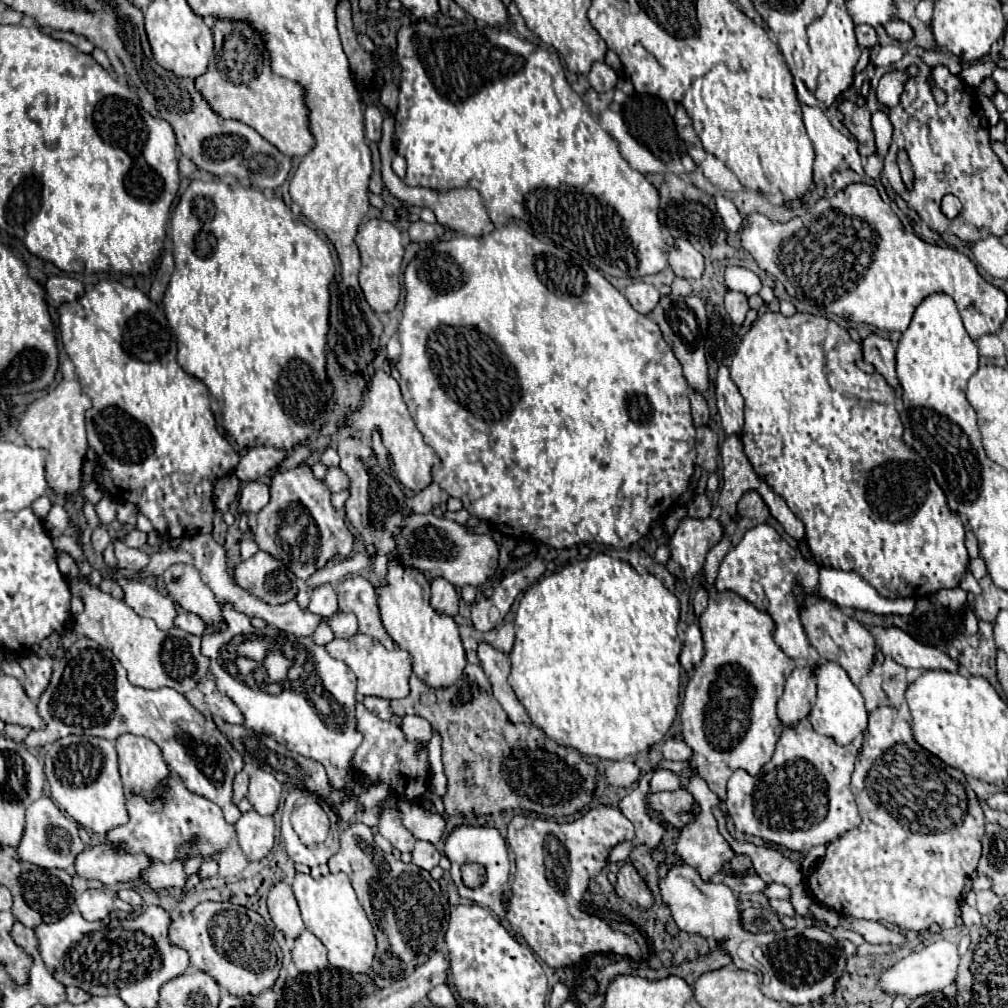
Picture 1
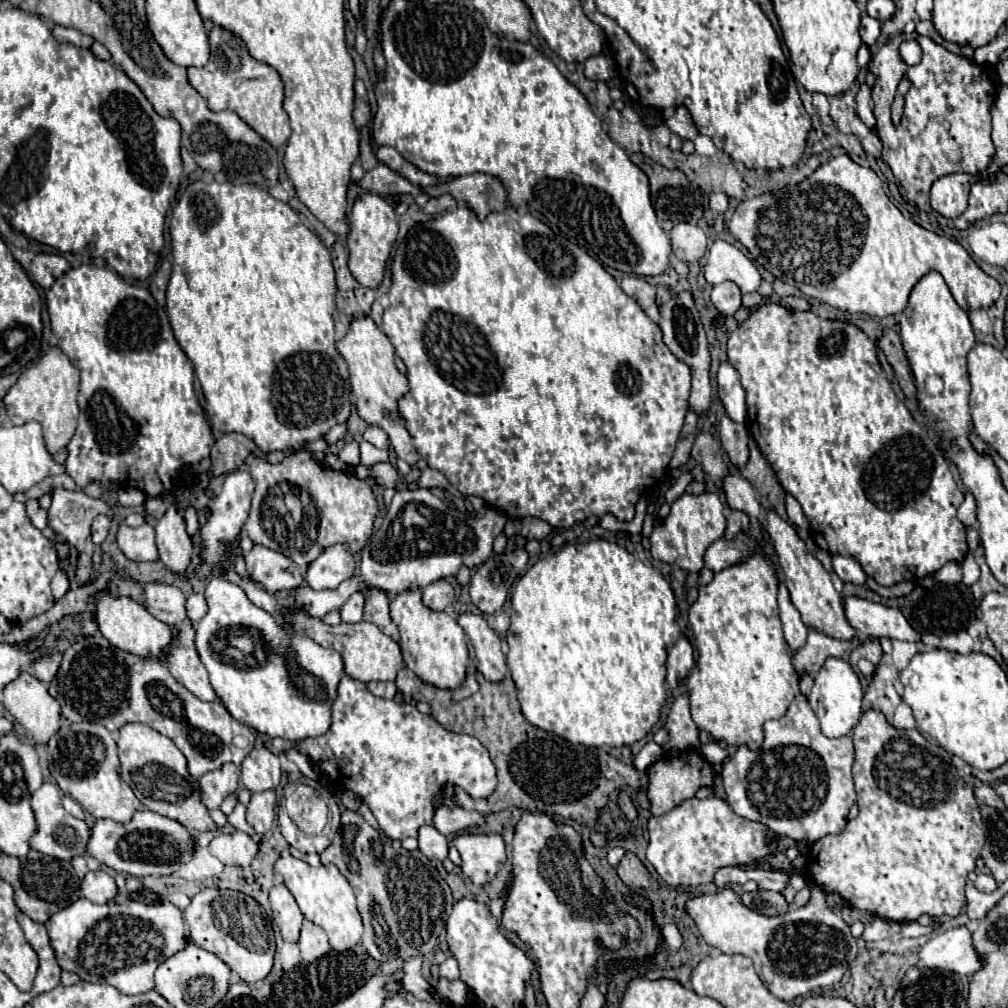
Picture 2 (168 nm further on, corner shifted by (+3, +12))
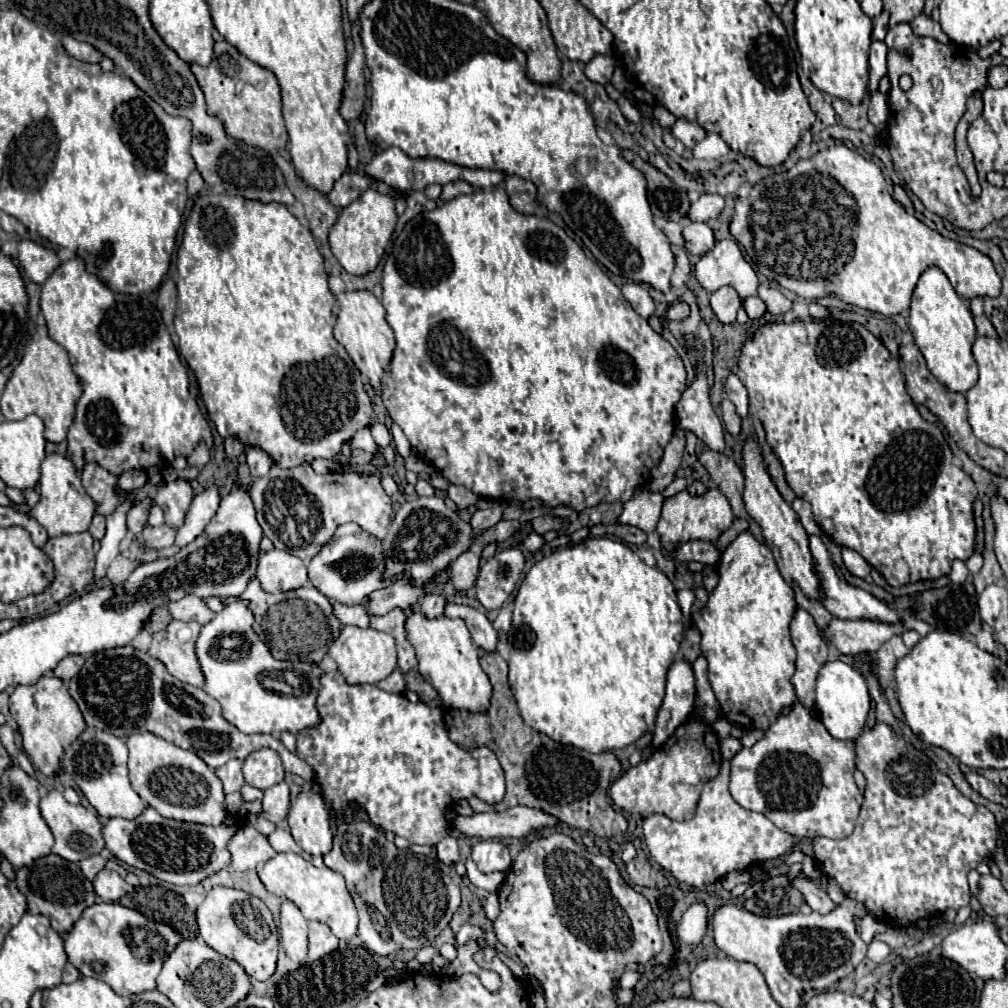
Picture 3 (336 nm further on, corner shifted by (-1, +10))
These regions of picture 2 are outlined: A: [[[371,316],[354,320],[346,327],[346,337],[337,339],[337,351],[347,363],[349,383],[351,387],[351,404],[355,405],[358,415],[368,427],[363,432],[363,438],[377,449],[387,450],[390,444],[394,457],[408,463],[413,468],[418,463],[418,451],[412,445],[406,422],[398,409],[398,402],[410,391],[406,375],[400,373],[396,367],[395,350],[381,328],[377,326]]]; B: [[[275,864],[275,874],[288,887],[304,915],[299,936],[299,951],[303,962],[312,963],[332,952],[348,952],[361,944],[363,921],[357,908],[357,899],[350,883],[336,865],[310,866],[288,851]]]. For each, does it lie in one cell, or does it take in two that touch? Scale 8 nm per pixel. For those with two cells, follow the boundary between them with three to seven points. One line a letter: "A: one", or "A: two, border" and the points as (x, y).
A: two, border (368, 426), (370, 424), (378, 426), (387, 435), (390, 443)
B: two, border (304, 918), (311, 920), (325, 932), (332, 951)

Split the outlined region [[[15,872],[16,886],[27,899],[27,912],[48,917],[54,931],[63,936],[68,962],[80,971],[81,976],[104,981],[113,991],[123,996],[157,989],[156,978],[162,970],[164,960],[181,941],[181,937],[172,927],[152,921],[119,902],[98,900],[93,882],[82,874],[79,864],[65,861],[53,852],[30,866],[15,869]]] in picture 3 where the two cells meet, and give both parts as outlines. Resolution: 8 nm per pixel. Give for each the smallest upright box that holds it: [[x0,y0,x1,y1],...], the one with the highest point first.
[[15,852,99,936],[63,900,181,996]]

